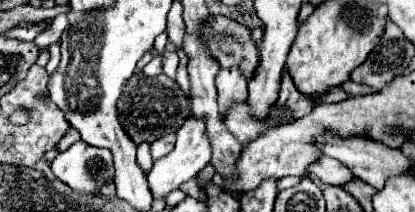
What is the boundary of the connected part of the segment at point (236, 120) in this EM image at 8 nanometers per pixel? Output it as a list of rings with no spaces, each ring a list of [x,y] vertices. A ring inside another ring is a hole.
[[[236,103],[230,111],[230,115],[226,117],[226,127],[228,131],[242,143],[250,143],[254,141],[260,133],[264,133],[266,129],[274,127],[274,125],[282,125],[282,109],[274,107],[272,115],[266,121],[256,121],[250,117],[250,107],[248,103]]]

